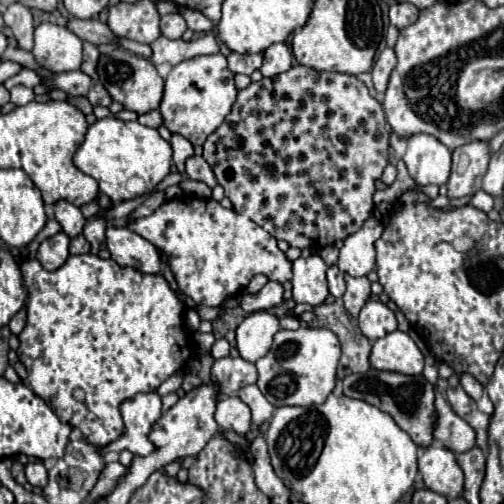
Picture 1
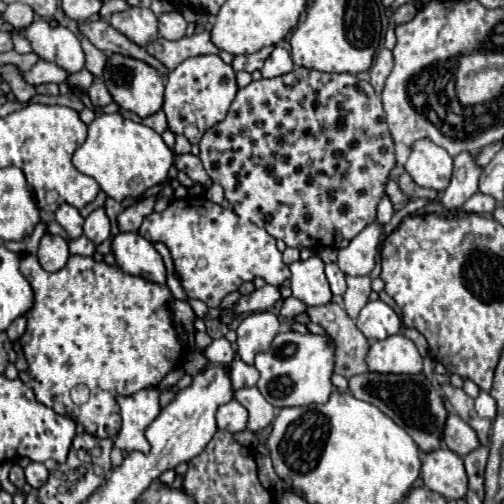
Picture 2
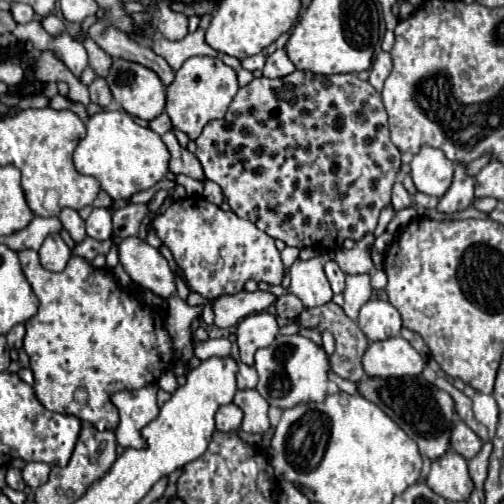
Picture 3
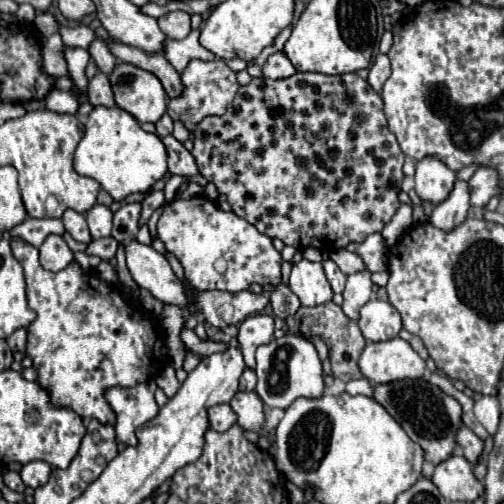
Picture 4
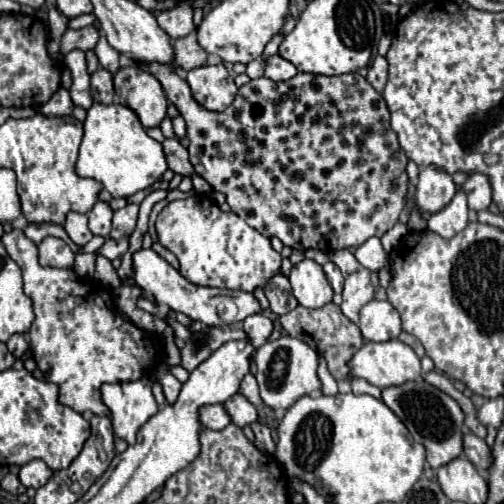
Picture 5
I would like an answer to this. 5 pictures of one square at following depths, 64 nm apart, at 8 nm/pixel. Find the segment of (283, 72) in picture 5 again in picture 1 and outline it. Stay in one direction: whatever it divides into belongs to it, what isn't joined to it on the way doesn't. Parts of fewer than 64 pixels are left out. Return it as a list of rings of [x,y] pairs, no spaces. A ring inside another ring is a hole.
[[[272,44],[264,54],[264,64],[260,72],[268,78],[274,78],[292,68],[292,52],[286,44]]]

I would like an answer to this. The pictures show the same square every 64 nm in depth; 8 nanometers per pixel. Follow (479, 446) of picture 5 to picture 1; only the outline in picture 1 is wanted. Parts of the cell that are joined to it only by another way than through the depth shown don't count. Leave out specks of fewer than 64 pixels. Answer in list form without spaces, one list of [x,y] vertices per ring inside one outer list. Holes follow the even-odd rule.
[[[436,394],[436,410],[438,422],[434,426],[434,440],[456,454],[472,450],[476,446],[476,432],[468,422],[452,412],[448,402],[440,394]]]

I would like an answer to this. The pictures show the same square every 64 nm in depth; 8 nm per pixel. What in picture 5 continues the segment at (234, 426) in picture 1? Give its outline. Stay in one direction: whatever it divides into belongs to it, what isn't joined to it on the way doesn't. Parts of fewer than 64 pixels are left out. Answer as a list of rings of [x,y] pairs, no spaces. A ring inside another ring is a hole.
[[[208,404],[208,406],[200,408],[198,418],[200,418],[200,424],[210,430],[222,430],[224,426],[230,424],[230,418],[222,404]]]

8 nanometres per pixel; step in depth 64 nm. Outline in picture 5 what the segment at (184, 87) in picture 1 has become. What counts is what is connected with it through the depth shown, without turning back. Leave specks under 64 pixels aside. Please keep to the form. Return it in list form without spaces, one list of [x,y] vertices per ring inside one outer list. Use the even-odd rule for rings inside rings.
[[[224,64],[194,68],[188,72],[186,82],[190,84],[190,90],[198,100],[198,104],[216,112],[222,112],[224,108],[228,108],[234,102],[238,92]]]

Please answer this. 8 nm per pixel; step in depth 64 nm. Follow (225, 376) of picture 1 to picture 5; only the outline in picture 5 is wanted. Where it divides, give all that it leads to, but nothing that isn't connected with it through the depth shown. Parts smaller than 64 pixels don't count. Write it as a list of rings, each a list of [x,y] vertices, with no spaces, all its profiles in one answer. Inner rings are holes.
[[[246,374],[242,384],[240,384],[240,394],[242,396],[248,396],[248,400],[252,400],[252,404],[260,406],[262,400],[260,400],[260,394],[258,394],[258,384],[256,384],[256,378],[252,374]]]

